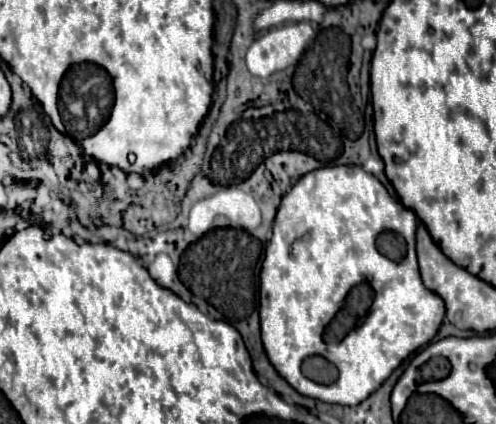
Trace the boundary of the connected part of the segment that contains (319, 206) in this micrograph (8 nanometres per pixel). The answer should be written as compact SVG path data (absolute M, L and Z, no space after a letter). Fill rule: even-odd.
M332 166L332 168L312 170L306 176L302 176L294 184L294 188L282 198L282 204L274 220L274 232L266 246L266 254L260 270L260 326L262 326L262 344L270 364L296 392L322 402L356 406L362 400L366 400L372 392L376 392L382 386L382 382L406 358L410 358L416 350L426 346L438 334L446 308L442 298L430 292L420 278L416 248L414 248L416 226L418 226L416 214L406 210L396 198L392 198L382 186L382 182L372 174L366 174L360 166ZM384 230L394 230L404 236L404 240L408 242L408 262L396 264L376 250L376 236ZM368 308L370 308L368 322L358 322L354 328L354 316L362 316L362 314L366 316ZM324 336L326 342L338 338L344 340L338 344L326 344ZM312 354L332 356L326 360L338 368L338 380L334 384L324 386L304 378L304 374L300 372L300 364L306 356Z

